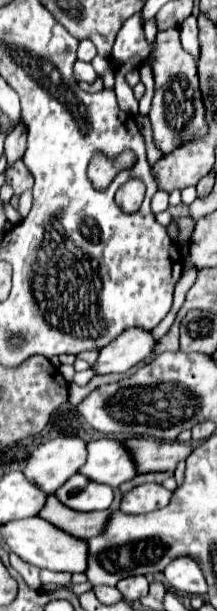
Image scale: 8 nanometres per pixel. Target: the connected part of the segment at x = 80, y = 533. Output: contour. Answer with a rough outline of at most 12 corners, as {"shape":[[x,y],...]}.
{"shape":[[49,495],[43,519],[79,539],[105,531],[111,509],[79,513]]}

